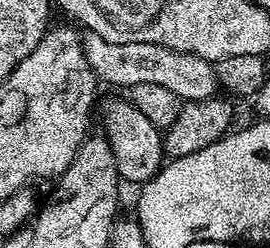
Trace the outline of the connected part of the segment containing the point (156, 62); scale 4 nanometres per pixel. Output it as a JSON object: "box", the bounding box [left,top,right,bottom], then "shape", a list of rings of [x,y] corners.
{"box":[79,31,218,103],"shape":[[[85,31],[82,36],[79,42],[85,60],[89,62],[90,72],[113,87],[131,89],[135,85],[163,85],[163,89],[171,89],[178,100],[190,103],[211,99],[218,94],[217,73],[210,60],[150,43],[103,41],[103,37],[99,37],[99,33],[94,31]]]}

